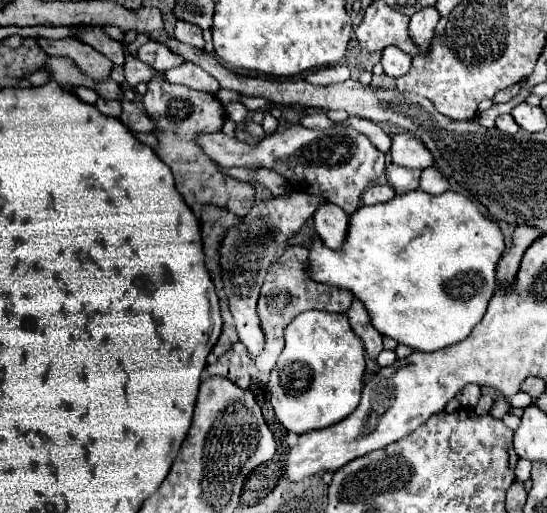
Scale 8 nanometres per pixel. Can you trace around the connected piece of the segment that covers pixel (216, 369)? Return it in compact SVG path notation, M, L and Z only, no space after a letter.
M238 341L234 343L216 363L208 365L208 375L222 375L228 377L232 383L236 383L242 389L248 389L251 384L249 365L252 358L246 347Z

